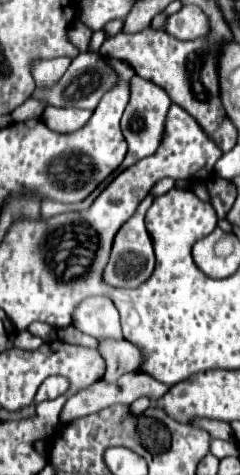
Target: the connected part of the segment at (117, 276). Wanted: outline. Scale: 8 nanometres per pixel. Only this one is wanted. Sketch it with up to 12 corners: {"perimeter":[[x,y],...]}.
{"perimeter":[[148,194],[114,236],[102,274],[114,288],[138,288],[154,270],[145,215]]}

